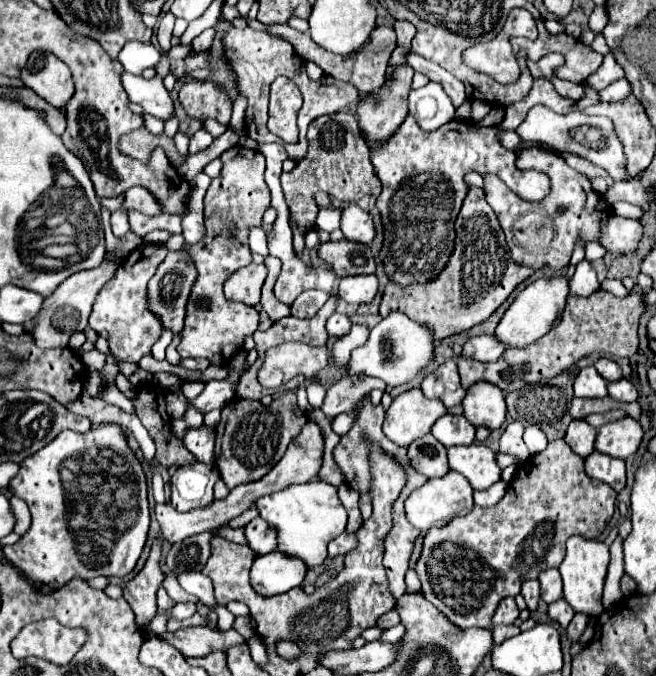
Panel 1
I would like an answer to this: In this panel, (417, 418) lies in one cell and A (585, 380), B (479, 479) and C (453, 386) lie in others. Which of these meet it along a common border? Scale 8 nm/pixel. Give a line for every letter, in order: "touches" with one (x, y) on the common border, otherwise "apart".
A: apart
B: apart
C: touches (433, 398)

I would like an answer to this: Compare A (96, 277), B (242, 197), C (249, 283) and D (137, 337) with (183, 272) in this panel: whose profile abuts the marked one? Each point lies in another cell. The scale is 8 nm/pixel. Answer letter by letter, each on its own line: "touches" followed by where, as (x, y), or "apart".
A: apart
B: touches (191, 286)
C: apart
D: touches (148, 295)

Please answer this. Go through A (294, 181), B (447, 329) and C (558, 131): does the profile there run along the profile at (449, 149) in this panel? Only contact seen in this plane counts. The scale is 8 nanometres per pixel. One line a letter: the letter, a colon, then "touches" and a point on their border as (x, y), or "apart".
A: touches (374, 170)
B: touches (450, 255)
C: touches (548, 108)

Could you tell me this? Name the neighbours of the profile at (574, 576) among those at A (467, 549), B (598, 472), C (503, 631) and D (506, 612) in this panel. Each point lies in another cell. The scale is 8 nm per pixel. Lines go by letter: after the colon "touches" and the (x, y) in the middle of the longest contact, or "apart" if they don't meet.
A: touches (567, 540)
B: apart
C: apart
D: apart

